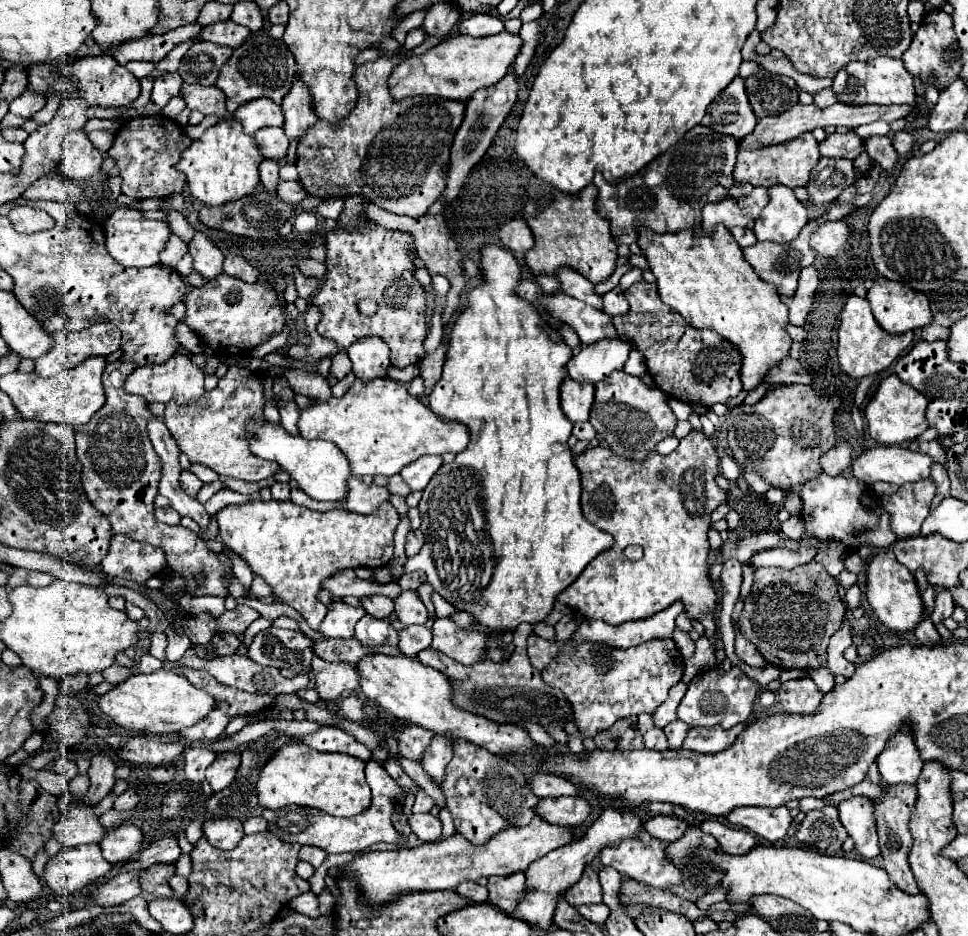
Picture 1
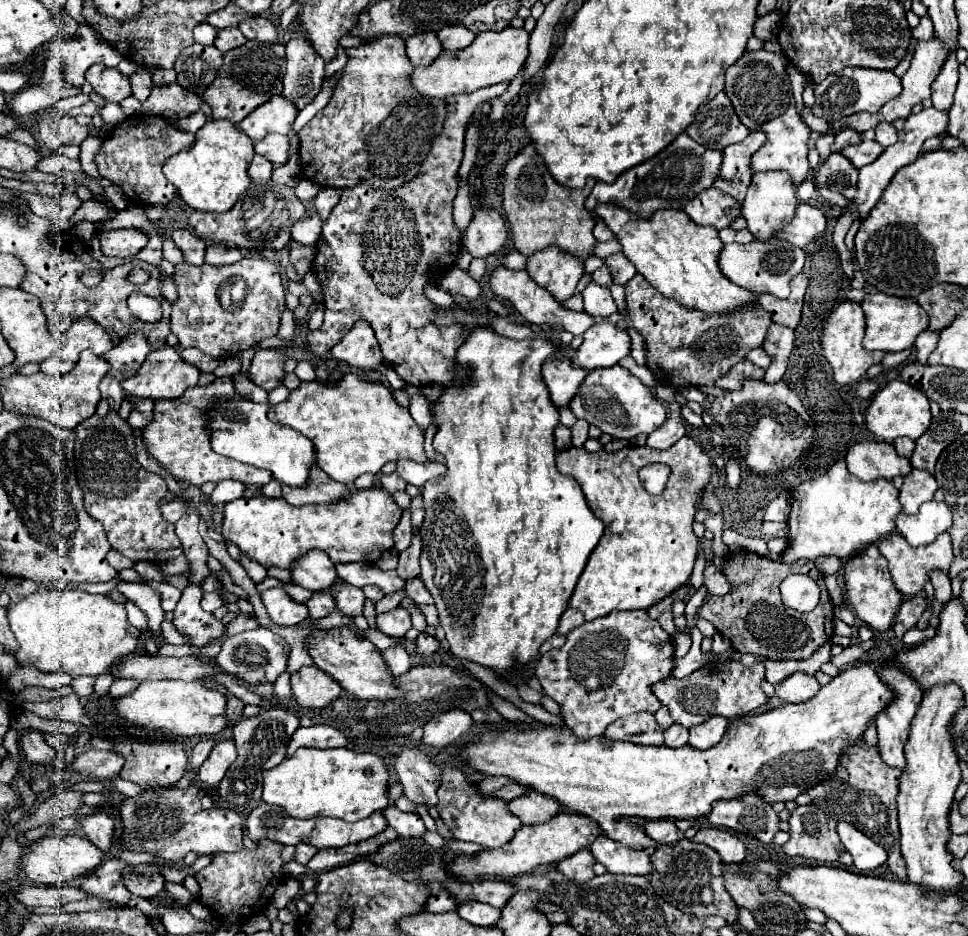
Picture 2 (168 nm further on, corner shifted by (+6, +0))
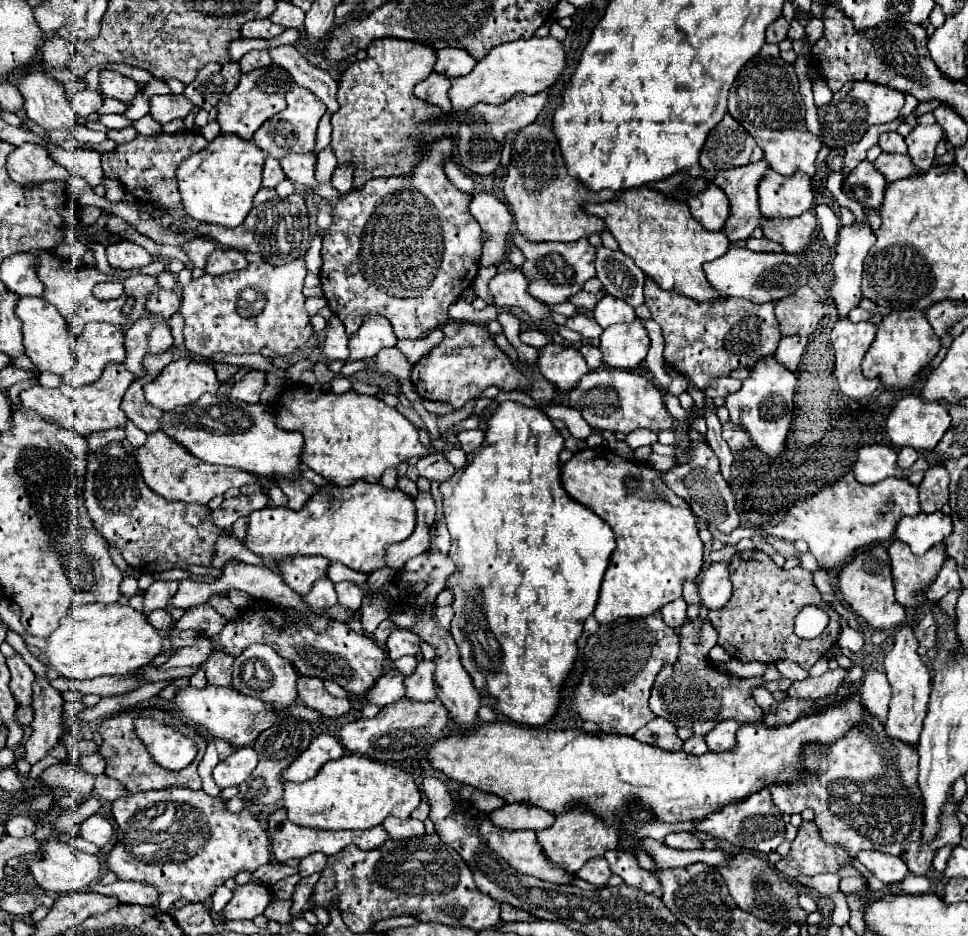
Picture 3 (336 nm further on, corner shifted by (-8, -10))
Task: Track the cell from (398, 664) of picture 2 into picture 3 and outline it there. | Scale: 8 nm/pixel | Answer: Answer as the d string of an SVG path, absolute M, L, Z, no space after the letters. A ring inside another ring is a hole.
M392 669L390 673L382 675L378 683L370 689L370 695L366 695L366 701L376 707L386 707L396 703L398 699L404 697L404 677L398 669Z

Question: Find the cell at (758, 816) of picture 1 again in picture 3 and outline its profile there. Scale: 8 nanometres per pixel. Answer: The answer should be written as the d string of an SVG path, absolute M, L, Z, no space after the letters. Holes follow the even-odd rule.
M766 787L762 791L746 797L744 801L730 803L730 805L722 807L720 811L710 813L706 819L696 821L696 827L698 827L698 831L710 833L718 839L726 839L726 841L740 845L744 849L762 851L762 853L774 853L776 847L784 841L784 831L786 831L782 815L776 809L776 805L772 803L770 791Z

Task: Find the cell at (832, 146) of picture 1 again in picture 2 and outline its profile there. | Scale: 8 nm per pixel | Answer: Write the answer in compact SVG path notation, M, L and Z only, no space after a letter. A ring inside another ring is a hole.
M862 141L862 143L858 143L858 145L848 145L848 147L844 147L840 153L842 153L856 169L860 169L860 167L876 161L882 151L884 151L884 147L882 147L880 143L876 143L876 141Z

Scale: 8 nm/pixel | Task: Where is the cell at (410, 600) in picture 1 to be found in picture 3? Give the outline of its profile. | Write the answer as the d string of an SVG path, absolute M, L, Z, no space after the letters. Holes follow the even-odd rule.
M394 629L386 641L386 655L390 661L396 661L404 655L416 655L420 649L420 643L422 641L414 633Z

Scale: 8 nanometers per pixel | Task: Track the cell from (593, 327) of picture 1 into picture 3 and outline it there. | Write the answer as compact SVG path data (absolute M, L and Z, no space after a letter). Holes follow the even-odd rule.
M500 271L490 279L490 293L498 307L514 305L524 309L532 319L548 319L550 311L548 305L536 301L528 293L528 281L522 271Z

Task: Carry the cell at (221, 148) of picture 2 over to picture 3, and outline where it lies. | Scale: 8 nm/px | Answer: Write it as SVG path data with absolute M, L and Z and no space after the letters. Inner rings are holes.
M218 135L206 149L184 159L176 169L186 215L204 223L238 227L252 209L252 199L260 189L262 165L264 153L254 143L238 139L238 135Z

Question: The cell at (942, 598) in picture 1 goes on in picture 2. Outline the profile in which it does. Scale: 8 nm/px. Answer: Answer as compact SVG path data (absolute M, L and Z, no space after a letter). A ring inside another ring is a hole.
M932 571L930 573L930 581L934 585L934 597L946 605L950 599L952 599L952 589L950 589L950 581L948 581L948 575L944 575L942 571Z

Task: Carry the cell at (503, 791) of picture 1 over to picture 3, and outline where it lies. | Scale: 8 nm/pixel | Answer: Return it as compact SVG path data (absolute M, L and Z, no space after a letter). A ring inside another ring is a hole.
M488 817L480 819L478 821L478 827L480 827L480 835L482 839L486 841L486 845L496 851L502 859L506 859L514 869L518 869L520 873L524 875L530 875L530 877L536 877L536 879L542 879L542 881L548 881L548 883L558 883L558 885L568 885L572 883L574 879L574 873L568 873L564 867L558 867L556 863L550 863L538 843L538 837L536 837L536 831L504 831L504 829L498 829Z

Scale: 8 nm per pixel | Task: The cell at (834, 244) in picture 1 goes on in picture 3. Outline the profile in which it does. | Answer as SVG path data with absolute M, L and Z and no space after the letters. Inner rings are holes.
M806 211L794 219L760 217L760 229L762 229L764 237L784 245L786 253L800 253L806 247L814 227L816 227L816 217L810 211Z

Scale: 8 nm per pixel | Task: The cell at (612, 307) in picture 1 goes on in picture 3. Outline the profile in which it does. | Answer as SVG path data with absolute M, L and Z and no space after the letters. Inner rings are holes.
M604 295L592 311L594 311L596 323L602 329L606 329L608 325L614 325L614 323L630 323L636 319L634 309L628 303L622 303L622 299L614 299L610 295Z

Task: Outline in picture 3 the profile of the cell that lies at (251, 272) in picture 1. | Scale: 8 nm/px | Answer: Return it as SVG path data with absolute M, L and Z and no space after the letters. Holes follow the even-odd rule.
M216 249L210 253L210 259L206 261L204 271L208 275L224 275L230 271L238 271L244 269L248 265L248 261L244 259L244 255L240 251L230 251L230 249Z

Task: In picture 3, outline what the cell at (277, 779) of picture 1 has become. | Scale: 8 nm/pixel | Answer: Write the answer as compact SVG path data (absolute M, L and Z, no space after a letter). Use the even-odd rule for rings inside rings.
M344 755L338 761L326 763L316 777L304 783L284 783L284 807L288 811L288 819L314 829L372 829L380 825L386 817L408 819L410 813L418 807L422 799L420 789L416 787L410 773L402 771L400 767L378 763L360 755Z

